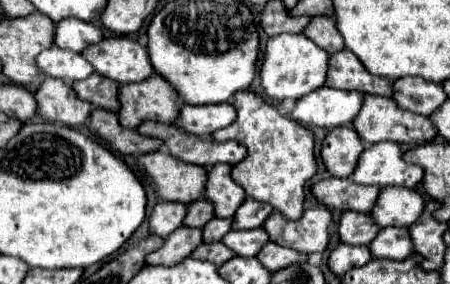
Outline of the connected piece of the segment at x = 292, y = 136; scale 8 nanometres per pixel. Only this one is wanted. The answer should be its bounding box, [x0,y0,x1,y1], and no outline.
[211,92,317,220]

